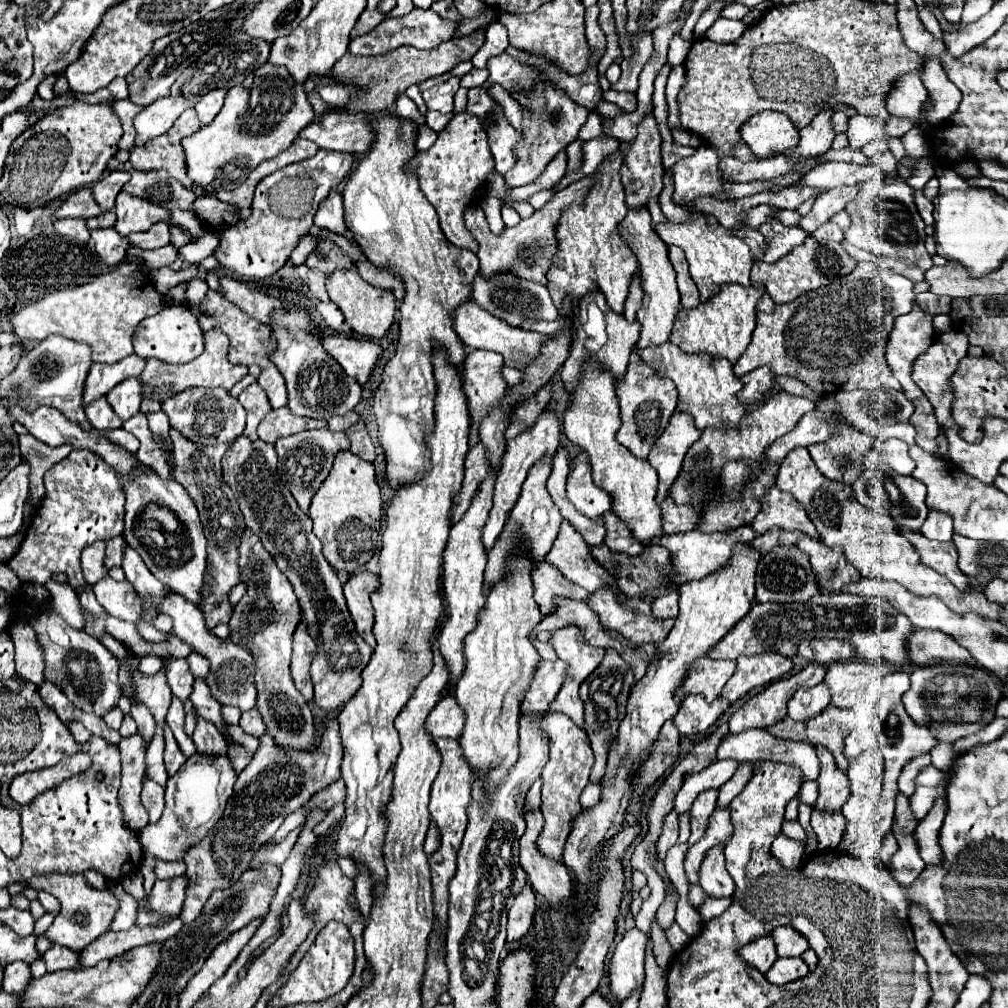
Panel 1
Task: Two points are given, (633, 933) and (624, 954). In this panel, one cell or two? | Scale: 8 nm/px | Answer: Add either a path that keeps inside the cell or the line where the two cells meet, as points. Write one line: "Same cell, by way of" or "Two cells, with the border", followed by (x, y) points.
Same cell, by way of (627, 944)

